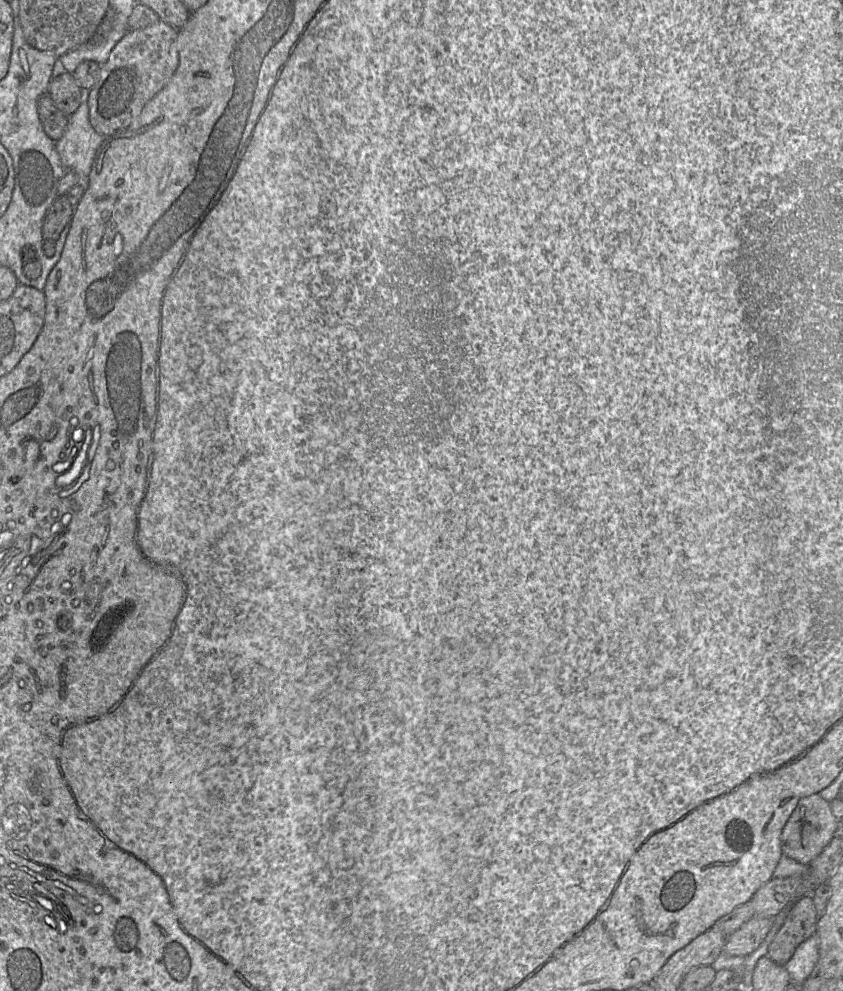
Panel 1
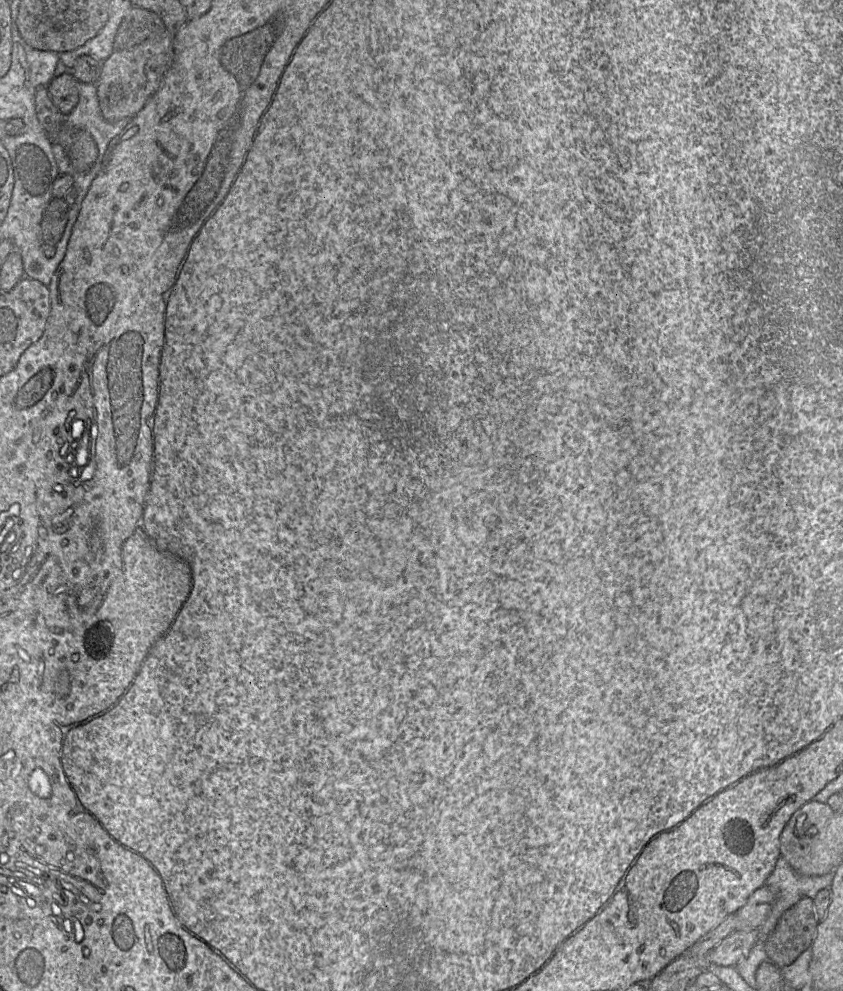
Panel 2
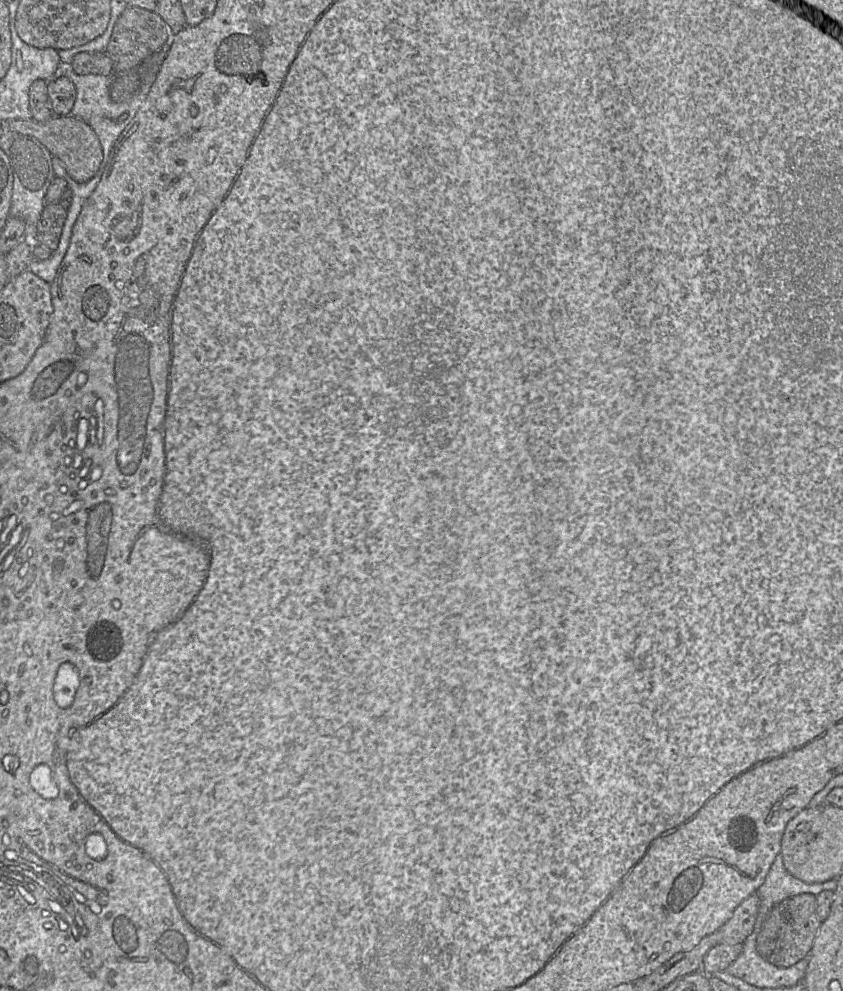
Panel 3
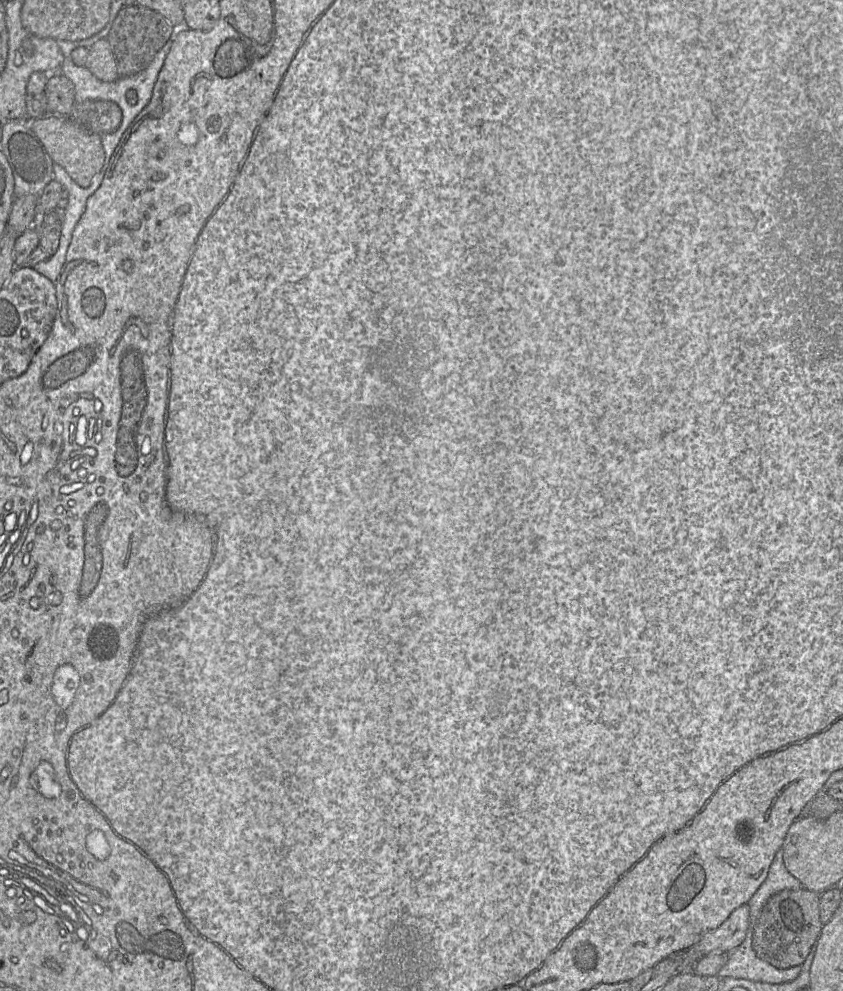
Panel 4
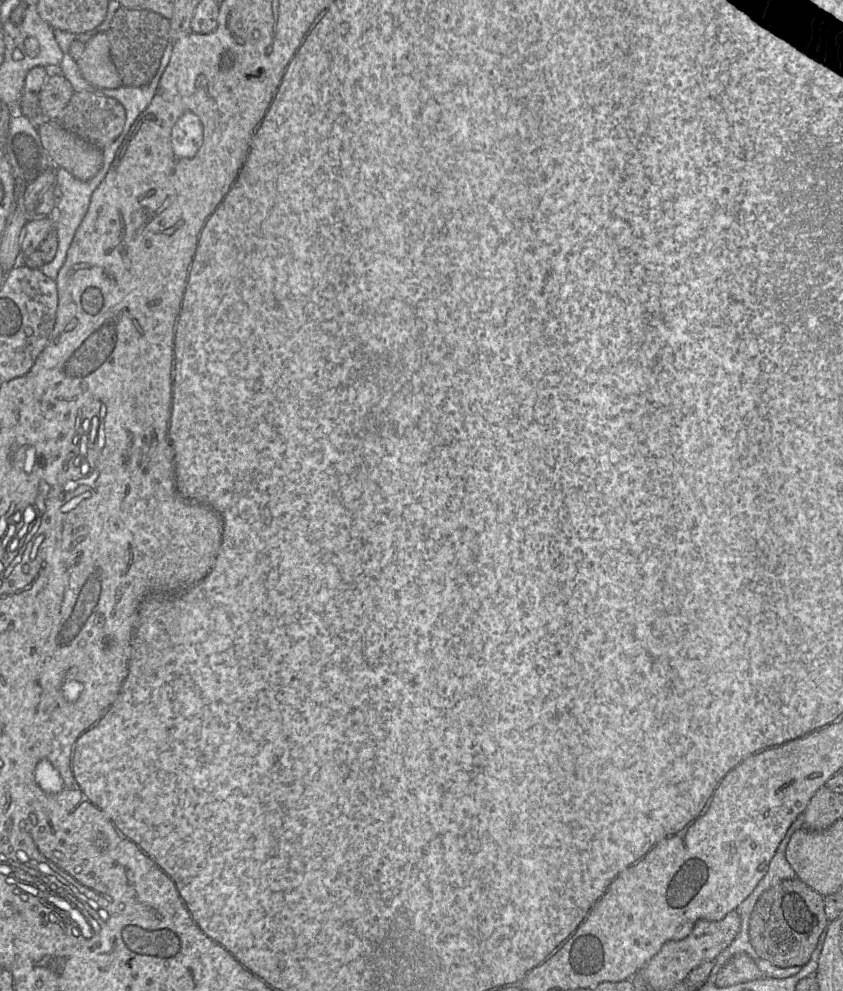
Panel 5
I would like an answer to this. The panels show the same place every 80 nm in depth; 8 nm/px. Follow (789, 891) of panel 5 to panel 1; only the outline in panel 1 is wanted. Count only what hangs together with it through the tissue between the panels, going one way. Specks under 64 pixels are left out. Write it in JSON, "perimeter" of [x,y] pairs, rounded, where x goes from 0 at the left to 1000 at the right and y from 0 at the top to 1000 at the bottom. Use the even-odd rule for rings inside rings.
{"perimeter":[[[963,902],[950,905],[935,921],[928,935],[912,954],[910,965],[931,975],[945,956],[968,942],[970,924]]]}

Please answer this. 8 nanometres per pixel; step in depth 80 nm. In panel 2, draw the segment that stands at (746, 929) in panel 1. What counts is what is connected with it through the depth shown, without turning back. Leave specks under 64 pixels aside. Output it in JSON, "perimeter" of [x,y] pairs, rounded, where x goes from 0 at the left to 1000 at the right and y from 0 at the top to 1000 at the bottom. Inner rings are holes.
{"perimeter":[[[872,938],[841,962],[840,970],[853,975],[873,975],[890,962],[899,948],[899,938]]]}

